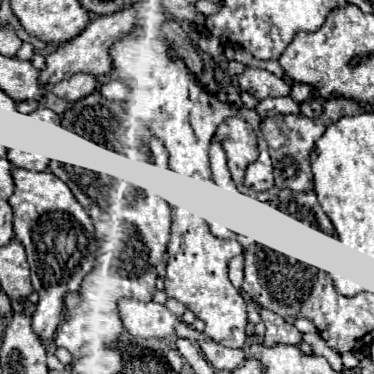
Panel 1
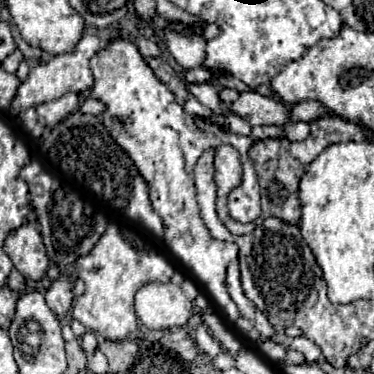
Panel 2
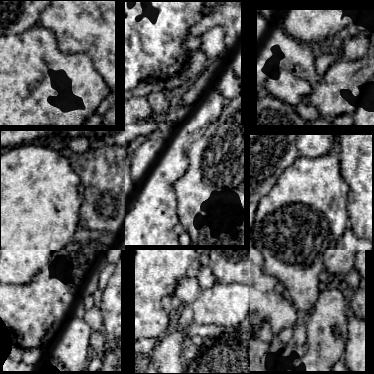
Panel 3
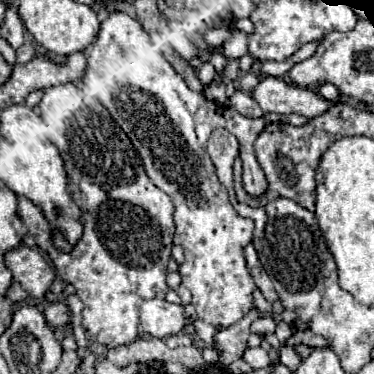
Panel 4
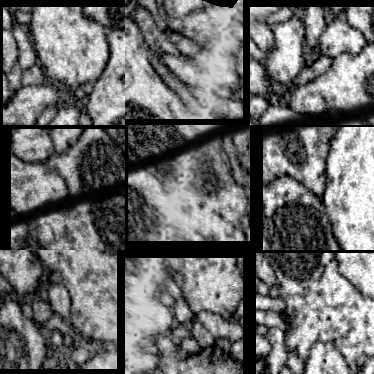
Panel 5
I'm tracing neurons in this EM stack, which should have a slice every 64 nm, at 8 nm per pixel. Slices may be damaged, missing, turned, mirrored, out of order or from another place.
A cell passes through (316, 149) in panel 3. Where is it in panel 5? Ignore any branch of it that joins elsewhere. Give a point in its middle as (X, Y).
(31, 143)

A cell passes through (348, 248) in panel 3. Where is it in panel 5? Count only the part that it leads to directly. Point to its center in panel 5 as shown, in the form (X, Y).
(14, 257)

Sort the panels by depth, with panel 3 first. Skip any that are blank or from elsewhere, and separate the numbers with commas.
3, 1, 2, 4, 5

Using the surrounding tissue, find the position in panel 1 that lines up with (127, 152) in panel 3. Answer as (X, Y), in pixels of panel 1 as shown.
(260, 130)

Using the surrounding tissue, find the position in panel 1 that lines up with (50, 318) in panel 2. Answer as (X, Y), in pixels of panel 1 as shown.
(37, 347)

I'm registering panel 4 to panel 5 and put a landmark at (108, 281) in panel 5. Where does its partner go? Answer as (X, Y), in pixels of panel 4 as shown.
(124, 289)

